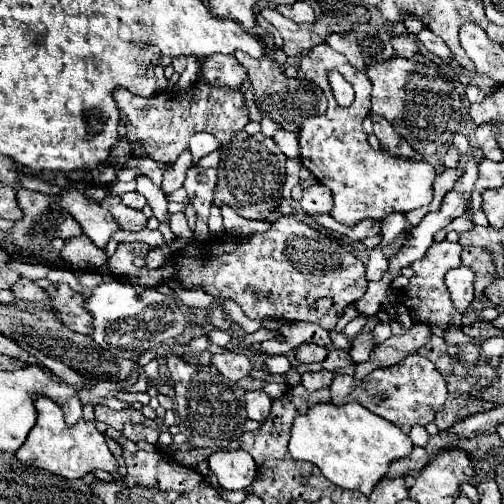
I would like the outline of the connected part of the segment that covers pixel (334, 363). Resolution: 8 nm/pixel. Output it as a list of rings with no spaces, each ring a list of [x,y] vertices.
[[[331,349],[329,355],[327,355],[327,359],[321,365],[323,365],[323,369],[327,369],[327,371],[333,373],[333,371],[339,371],[339,369],[347,367],[349,363],[351,363],[351,359],[349,359],[347,351],[343,351],[343,349]]]

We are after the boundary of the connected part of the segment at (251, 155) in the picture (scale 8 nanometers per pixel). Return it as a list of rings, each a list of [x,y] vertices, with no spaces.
[[[239,131],[223,149],[219,147],[221,161],[217,169],[217,187],[215,187],[215,205],[229,205],[235,209],[237,215],[245,219],[261,219],[265,221],[275,209],[277,201],[281,199],[281,189],[285,185],[285,163],[287,157],[281,153],[279,145],[265,137],[261,131],[249,135],[247,131]]]

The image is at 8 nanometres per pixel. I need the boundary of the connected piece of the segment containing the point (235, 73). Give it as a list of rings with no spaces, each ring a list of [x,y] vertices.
[[[209,55],[201,63],[201,79],[217,89],[241,89],[249,81],[249,73],[235,55]]]

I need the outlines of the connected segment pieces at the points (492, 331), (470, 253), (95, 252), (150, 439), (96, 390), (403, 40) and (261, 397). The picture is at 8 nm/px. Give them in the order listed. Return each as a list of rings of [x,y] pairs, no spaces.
[[[475,321],[473,325],[463,325],[461,329],[463,329],[465,335],[469,335],[473,339],[487,339],[487,337],[495,337],[495,335],[501,335],[503,333],[501,329],[493,327],[487,321]]]
[[[463,247],[461,261],[475,271],[475,299],[477,299],[483,295],[483,289],[491,285],[497,273],[493,255],[483,247]]]
[[[85,235],[69,239],[61,249],[61,257],[71,265],[71,269],[99,269],[107,263],[105,249],[93,245],[93,241]]]
[[[127,423],[125,429],[123,429],[123,435],[127,439],[131,439],[131,441],[147,441],[147,443],[153,443],[153,445],[159,439],[159,431],[149,429],[149,427],[141,425],[141,423]]]
[[[99,381],[93,389],[81,391],[81,403],[107,403],[113,409],[125,409],[125,403],[121,399],[117,399],[117,395],[121,393],[119,389],[121,385],[117,381]]]
[[[409,33],[395,35],[395,37],[391,39],[391,43],[393,43],[393,49],[395,49],[395,53],[397,53],[399,57],[413,57],[413,55],[419,51],[415,35],[409,35]]]
[[[259,389],[259,391],[247,391],[245,393],[245,401],[247,401],[247,419],[253,421],[263,421],[269,415],[269,407],[271,407],[271,399]]]

